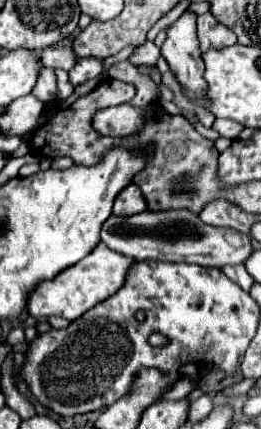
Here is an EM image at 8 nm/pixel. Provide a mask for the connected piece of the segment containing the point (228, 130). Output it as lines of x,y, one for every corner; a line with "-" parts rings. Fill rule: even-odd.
215,120
213,122
213,130
217,130
219,136
225,136
225,138
233,140
243,130
243,126
233,122
233,120

